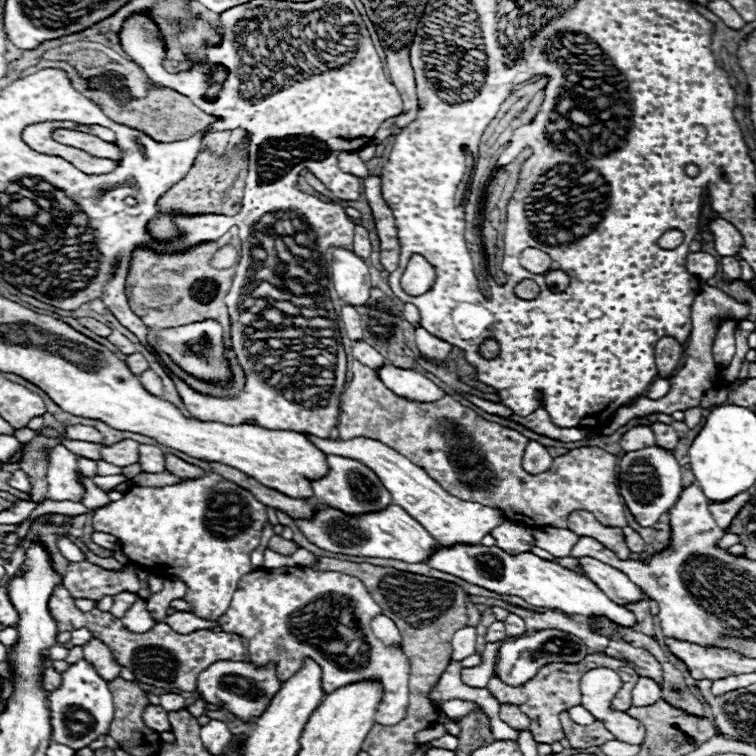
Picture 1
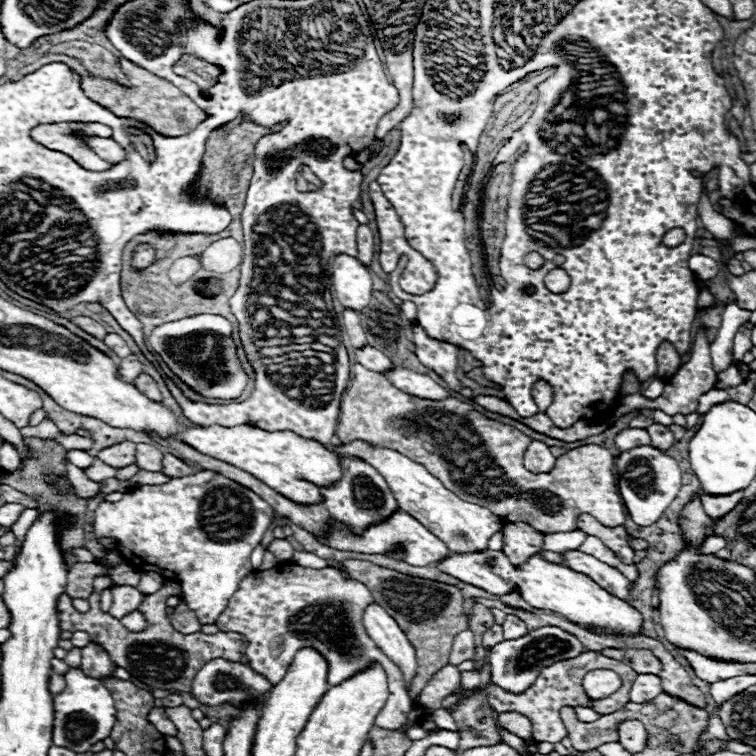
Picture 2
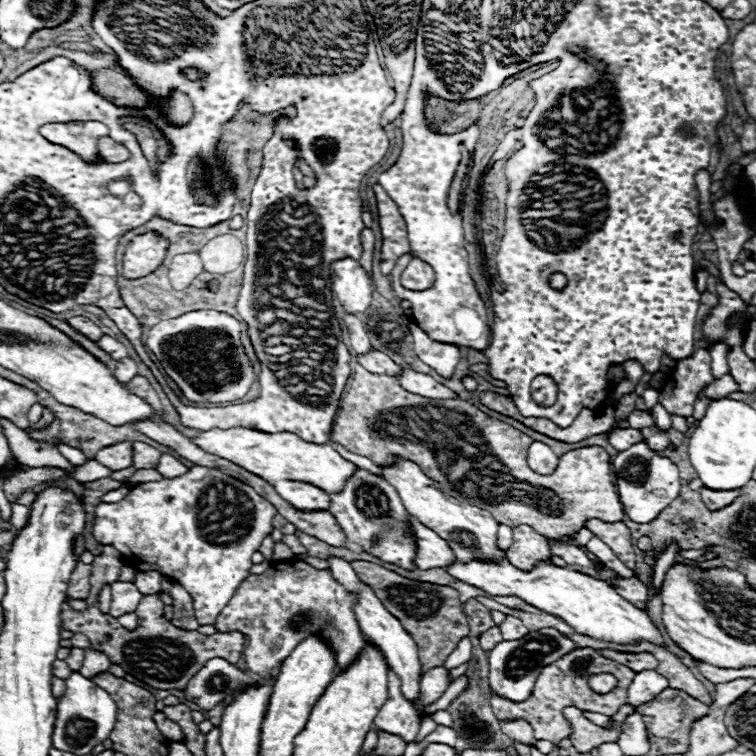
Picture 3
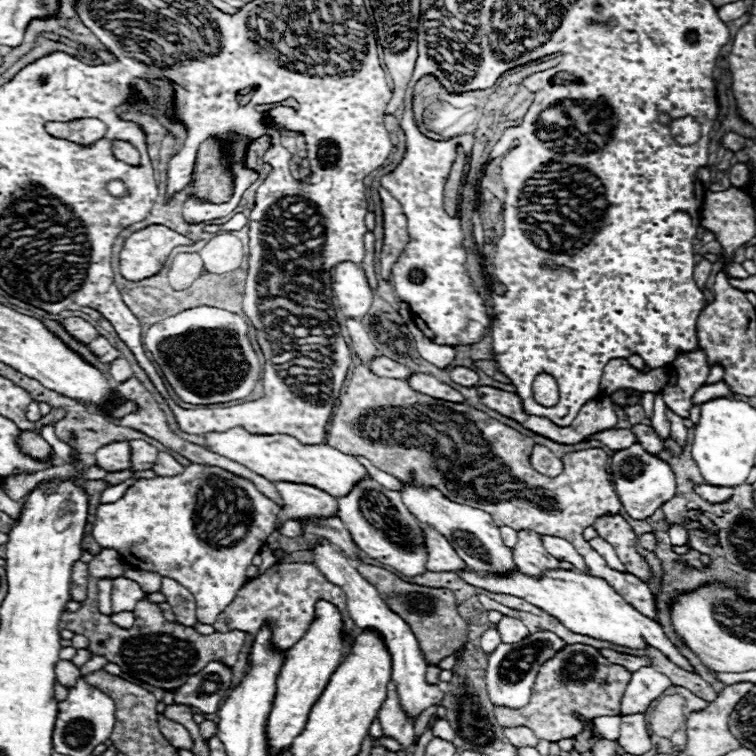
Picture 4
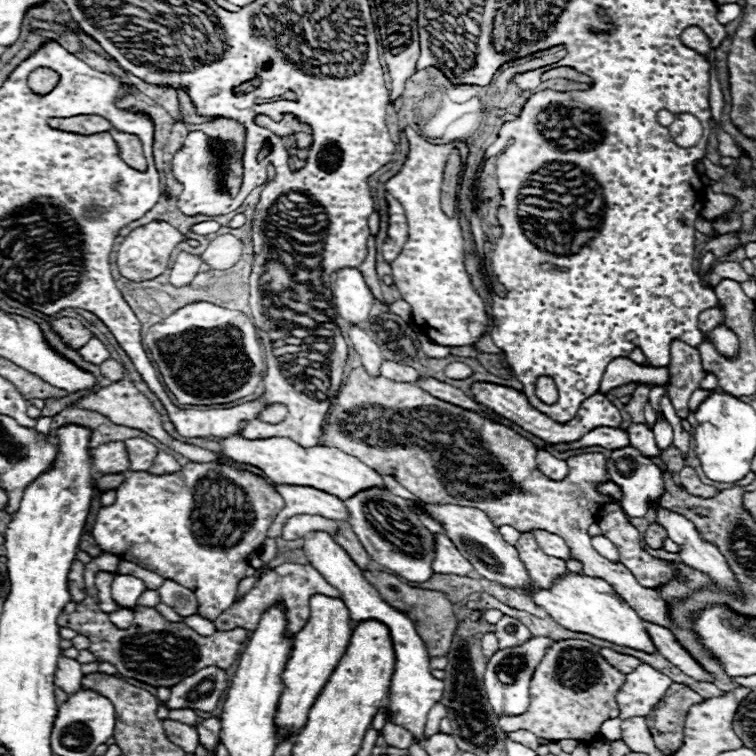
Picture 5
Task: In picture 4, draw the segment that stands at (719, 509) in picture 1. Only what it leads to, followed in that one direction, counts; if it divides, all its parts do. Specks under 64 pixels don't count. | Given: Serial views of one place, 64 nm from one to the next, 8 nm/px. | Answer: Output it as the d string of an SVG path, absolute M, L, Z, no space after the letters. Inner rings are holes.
M696 484L694 486L696 494L700 494L704 500L708 502L722 502L726 498L732 496L732 488L724 488L724 486L708 486L708 484Z

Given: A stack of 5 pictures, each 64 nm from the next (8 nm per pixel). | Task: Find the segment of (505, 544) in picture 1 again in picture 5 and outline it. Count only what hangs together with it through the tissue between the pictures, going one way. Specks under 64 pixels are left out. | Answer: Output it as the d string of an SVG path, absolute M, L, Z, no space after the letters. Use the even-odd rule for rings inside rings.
M522 532L520 540L516 542L516 550L520 554L520 560L528 568L528 574L540 588L550 588L560 574L570 574L566 562L562 558L546 556L538 548L536 540L532 540L532 534Z

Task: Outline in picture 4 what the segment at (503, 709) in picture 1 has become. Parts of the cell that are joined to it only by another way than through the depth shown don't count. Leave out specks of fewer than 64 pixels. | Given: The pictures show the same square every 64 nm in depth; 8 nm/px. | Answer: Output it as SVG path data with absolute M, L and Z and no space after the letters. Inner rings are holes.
M518 726L518 728L504 728L504 734L508 738L508 742L512 742L514 746L536 746L538 738L534 736L534 732L526 726Z

